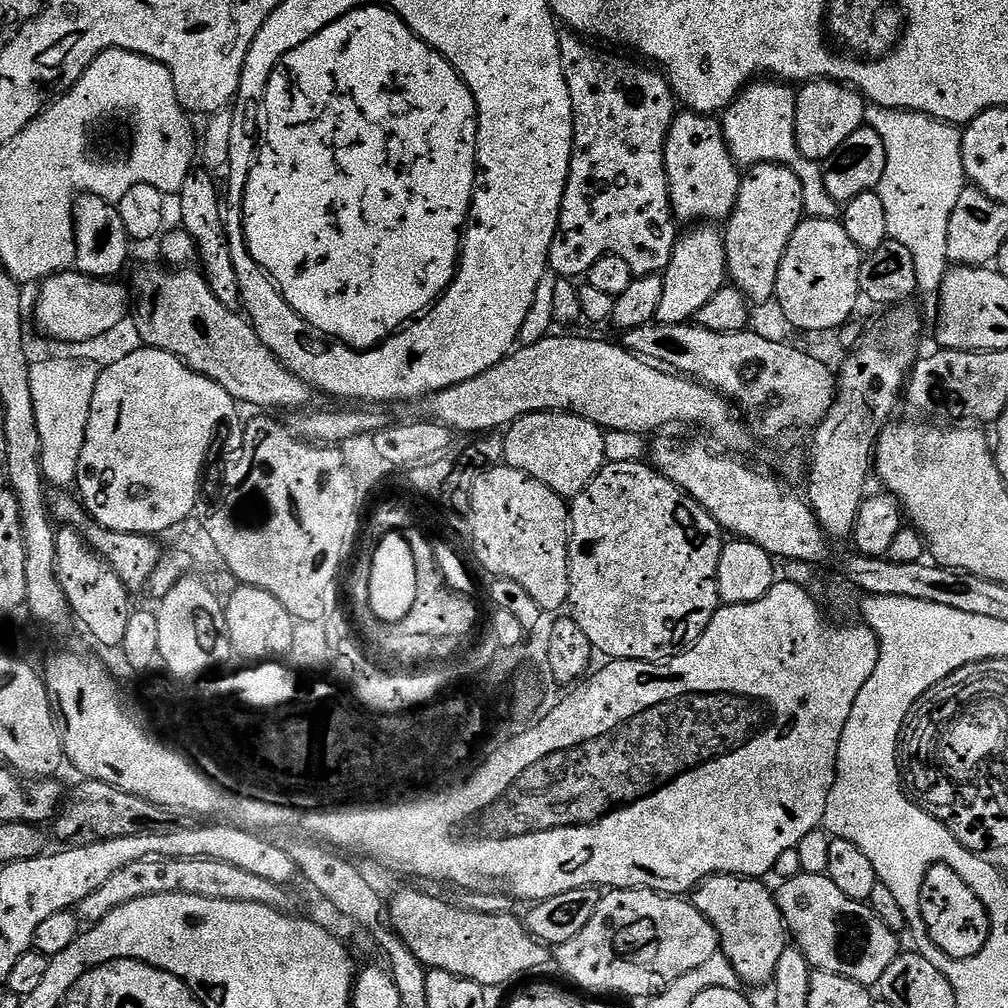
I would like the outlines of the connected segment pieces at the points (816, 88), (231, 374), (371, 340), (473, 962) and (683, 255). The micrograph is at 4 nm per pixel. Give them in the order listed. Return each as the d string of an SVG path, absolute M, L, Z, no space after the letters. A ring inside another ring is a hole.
M827 78L807 81L796 94L796 141L800 155L808 160L823 162L827 156L834 154L834 150L838 150L838 146L842 146L842 142L854 134L854 130L865 127L865 107L864 97L849 85L837 84L835 80Z
M144 268L132 280L131 287L137 288L137 292L134 292L136 332L144 339L141 341L147 347L174 354L198 374L218 382L218 386L222 386L222 390L226 390L226 394L230 394L233 400L241 405L257 404L260 408L288 408L287 410L300 410L307 405L304 403L310 395L308 385L303 384L265 348L256 331L239 311L222 306L222 302L218 302L199 271L168 271L172 272L163 272L160 268Z
M369 2L365 8L355 8L342 18L330 22L330 26L314 34L314 38L302 42L302 46L290 50L290 54L280 59L276 69L268 73L262 120L268 125L265 128L263 125L262 139L254 163L248 169L244 190L244 243L247 252L271 276L288 305L304 319L309 329L317 328L322 335L333 336L333 341L357 350L383 344L389 336L427 312L456 276L462 251L462 233L470 215L472 194L478 183L476 103L470 90L464 85L462 77L452 69L451 62L413 36L407 22L398 13L387 6L379 8L376 2ZM368 124L384 124L384 136L378 137L372 144L372 156L376 160L368 160L360 168L364 192L372 196L372 204L344 204L344 132L364 132Z
M400 892L387 905L388 919L394 931L406 942L428 970L446 970L450 974L458 974L467 980L473 980L485 986L491 984L508 984L544 963L549 963L550 952L545 945L528 933L519 919L507 916L507 911L474 912L470 908L458 908L447 899L439 900L436 896L427 896L424 892Z
M696 226L689 236L681 235L676 242L676 249L672 252L672 257L668 263L668 267L664 269L662 275L664 278L664 285L662 286L662 300L658 302L658 308L656 310L655 323L658 324L686 324L689 323L695 317L698 310L702 310L702 306L706 306L706 302L710 302L710 298L714 298L714 294L718 294L718 290L725 287L726 281L728 280L728 263L726 262L726 250L724 249L724 238L723 235L718 231L715 232L715 227L712 226Z

